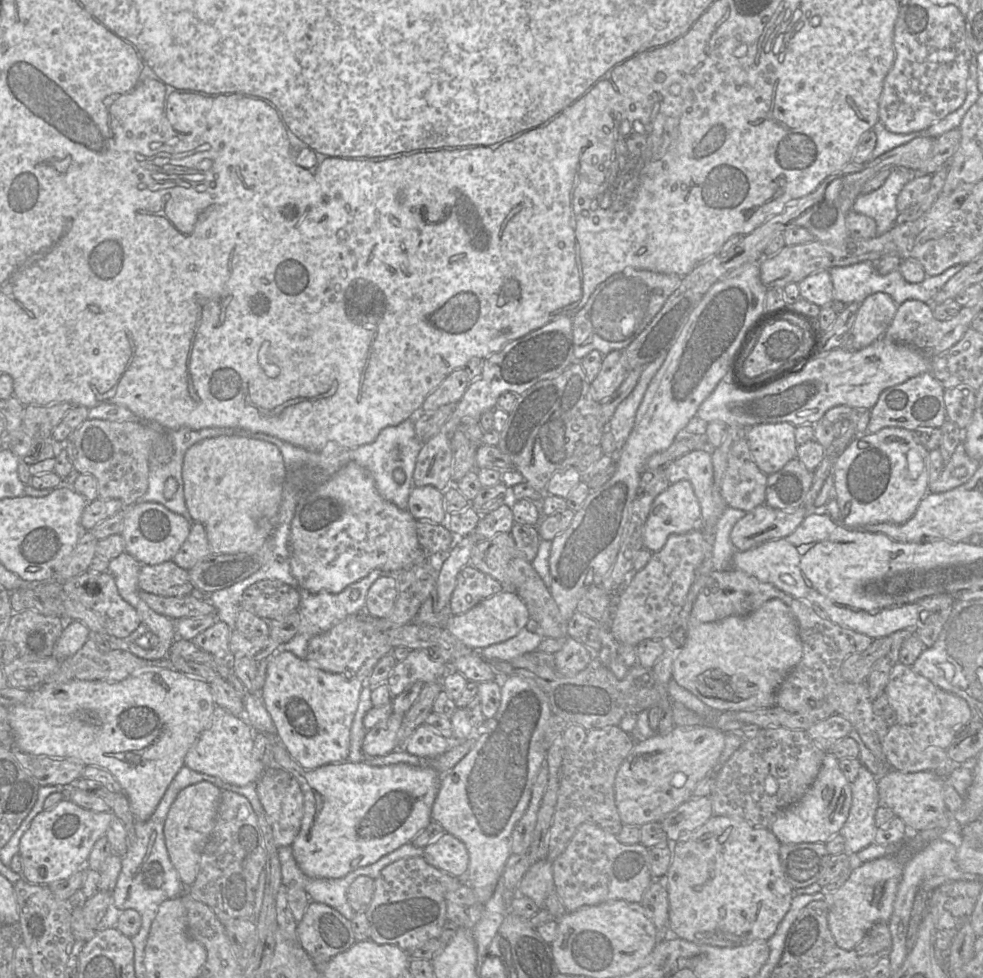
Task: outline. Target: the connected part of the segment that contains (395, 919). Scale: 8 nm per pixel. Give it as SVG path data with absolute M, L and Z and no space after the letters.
M420 856L402 858L387 865L374 879L373 897L365 912L370 924L369 940L393 944L410 952L430 939L439 938L448 921L445 896L463 882L463 878L431 866Z

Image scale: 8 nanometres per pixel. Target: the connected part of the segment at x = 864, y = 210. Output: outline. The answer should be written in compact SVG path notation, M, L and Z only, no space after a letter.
M894 168L881 187L860 194L852 210L876 221L877 236L889 231L899 215L896 208L897 196L903 186L915 176L912 170Z

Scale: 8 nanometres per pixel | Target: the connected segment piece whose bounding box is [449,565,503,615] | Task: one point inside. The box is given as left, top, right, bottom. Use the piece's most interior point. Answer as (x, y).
(473, 586)

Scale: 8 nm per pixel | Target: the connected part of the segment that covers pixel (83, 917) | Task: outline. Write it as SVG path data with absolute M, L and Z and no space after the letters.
M99 890L95 895L87 898L81 908L74 908L71 928L76 939L88 942L97 932L116 928L116 920L120 910L113 904L112 895Z

